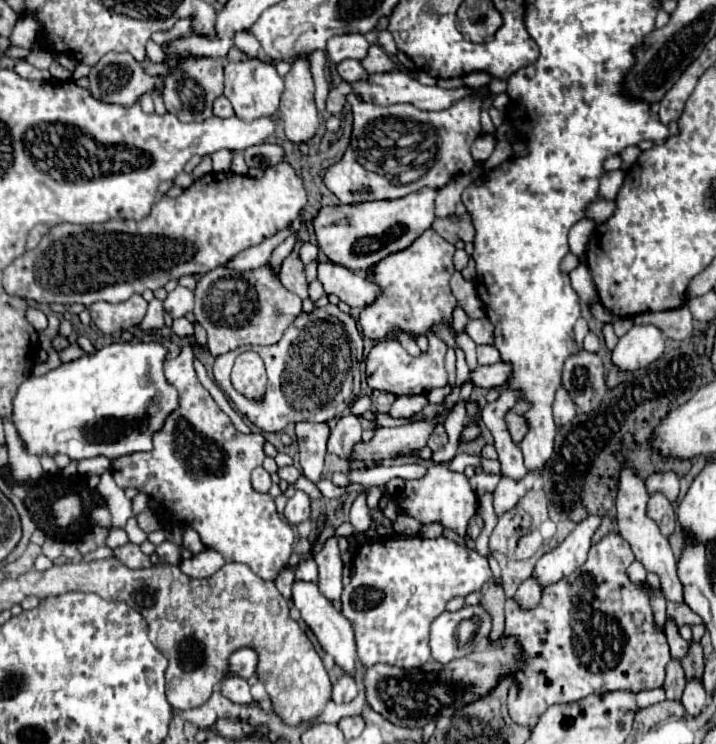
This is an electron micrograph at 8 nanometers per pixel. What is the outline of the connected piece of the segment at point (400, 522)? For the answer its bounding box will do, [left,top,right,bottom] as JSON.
[394,514,422,536]

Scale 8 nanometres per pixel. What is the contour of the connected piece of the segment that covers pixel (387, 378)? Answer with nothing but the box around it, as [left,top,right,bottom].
[366,330,448,394]

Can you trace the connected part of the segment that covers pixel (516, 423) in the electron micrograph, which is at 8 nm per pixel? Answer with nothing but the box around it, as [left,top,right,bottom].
[506,412,528,444]

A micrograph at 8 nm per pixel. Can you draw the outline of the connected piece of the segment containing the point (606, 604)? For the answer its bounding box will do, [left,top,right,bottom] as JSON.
[504,532,670,726]

